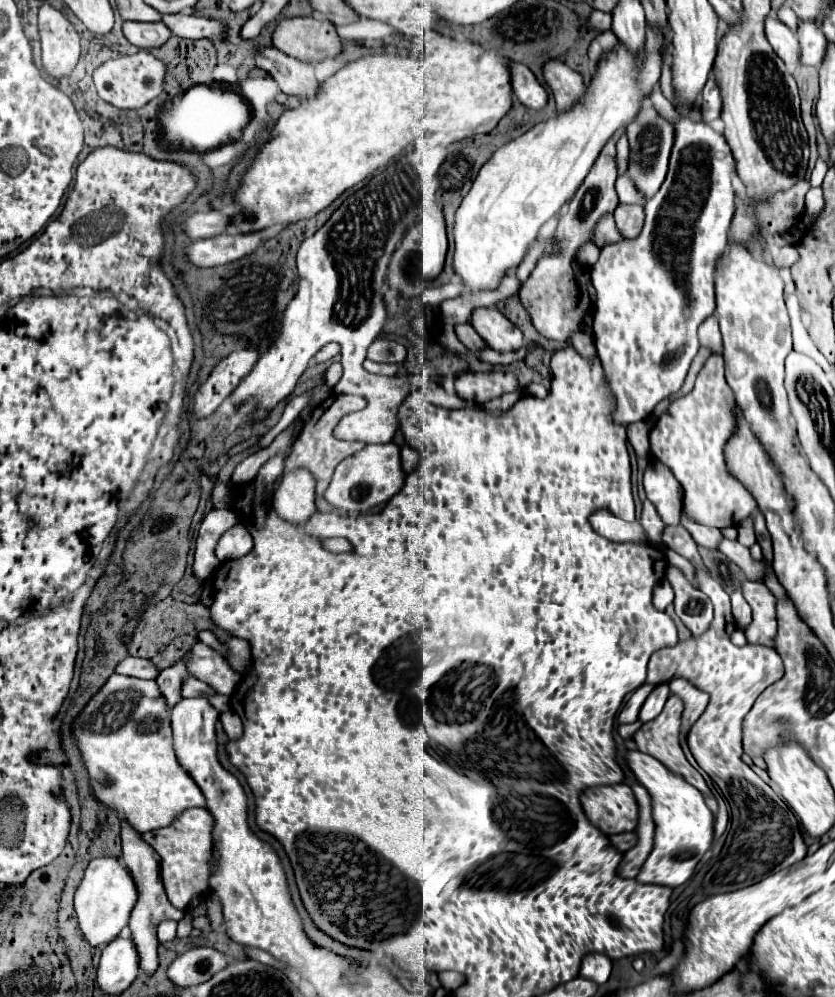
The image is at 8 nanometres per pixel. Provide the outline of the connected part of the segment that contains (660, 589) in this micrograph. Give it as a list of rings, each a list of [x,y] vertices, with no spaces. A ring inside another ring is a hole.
[[[663,579],[663,581],[655,587],[655,591],[653,591],[653,607],[655,607],[657,611],[665,611],[665,607],[667,607],[669,603],[673,603],[673,589],[671,589],[669,581]]]

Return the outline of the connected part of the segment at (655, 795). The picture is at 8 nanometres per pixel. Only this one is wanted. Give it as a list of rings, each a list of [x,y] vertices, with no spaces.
[[[629,751],[627,761],[639,783],[651,793],[655,819],[655,847],[647,857],[643,871],[637,875],[637,881],[679,887],[693,877],[695,865],[713,847],[715,817],[699,789],[691,787],[685,779],[661,767],[661,763],[651,755],[641,751]]]

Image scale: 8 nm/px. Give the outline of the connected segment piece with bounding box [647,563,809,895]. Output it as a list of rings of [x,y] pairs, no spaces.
[[[693,563],[693,567],[699,589],[713,601],[715,619],[705,635],[681,641],[675,647],[655,651],[649,661],[647,683],[659,685],[663,681],[669,683],[671,679],[675,679],[675,675],[687,675],[687,679],[695,687],[703,689],[711,697],[705,713],[691,727],[687,735],[687,745],[699,767],[715,781],[715,785],[721,789],[723,799],[731,807],[731,835],[727,837],[719,861],[709,869],[709,875],[703,883],[705,893],[715,895],[749,887],[753,883],[759,883],[767,875],[779,873],[799,863],[807,857],[809,847],[805,843],[805,835],[801,833],[799,819],[787,807],[787,803],[783,803],[783,797],[777,795],[749,765],[741,761],[743,719],[753,707],[755,699],[761,695],[761,691],[783,675],[783,663],[777,651],[771,647],[735,647],[729,641],[731,623],[735,623],[731,615],[729,595],[725,593],[721,583],[711,577],[705,565]]]

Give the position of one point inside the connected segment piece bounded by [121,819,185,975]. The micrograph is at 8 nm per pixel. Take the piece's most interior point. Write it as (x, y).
(152, 907)

